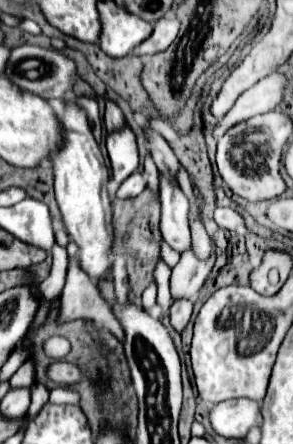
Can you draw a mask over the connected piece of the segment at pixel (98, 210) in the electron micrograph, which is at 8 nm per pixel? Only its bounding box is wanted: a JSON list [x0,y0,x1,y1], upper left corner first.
[51,102,113,282]

